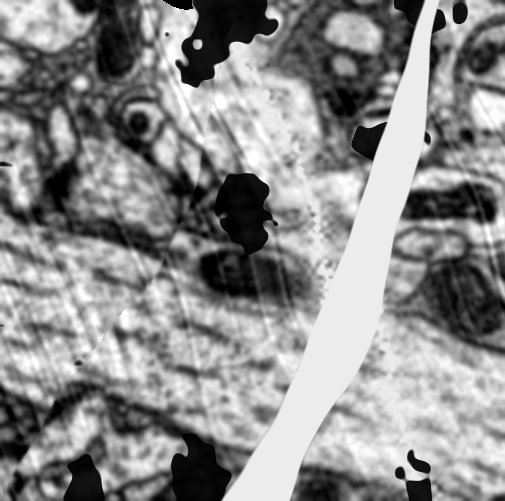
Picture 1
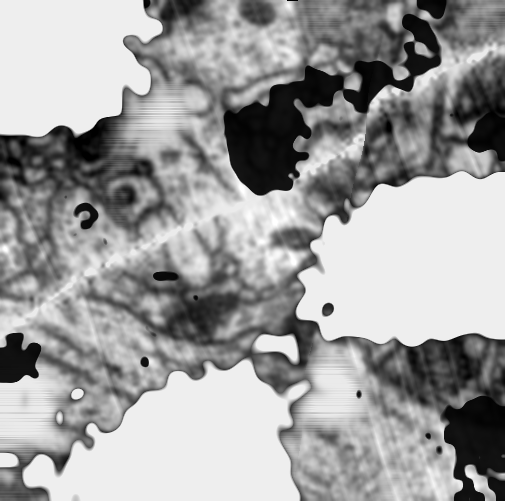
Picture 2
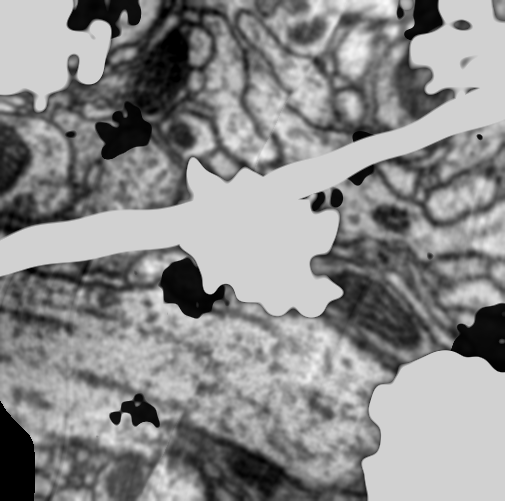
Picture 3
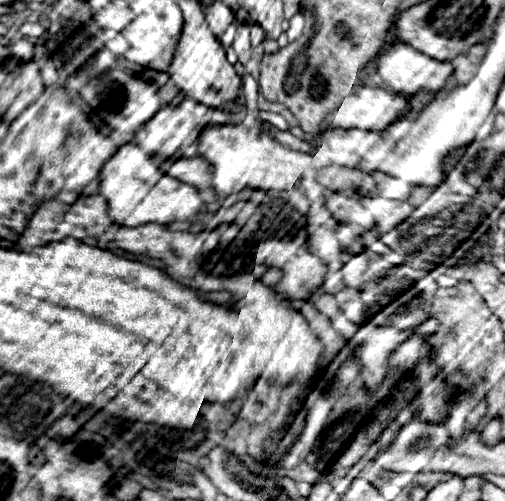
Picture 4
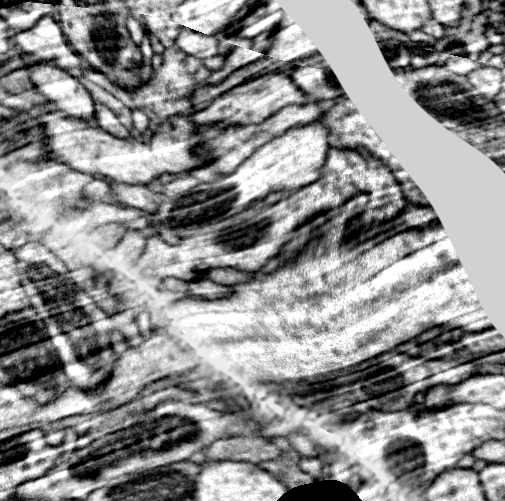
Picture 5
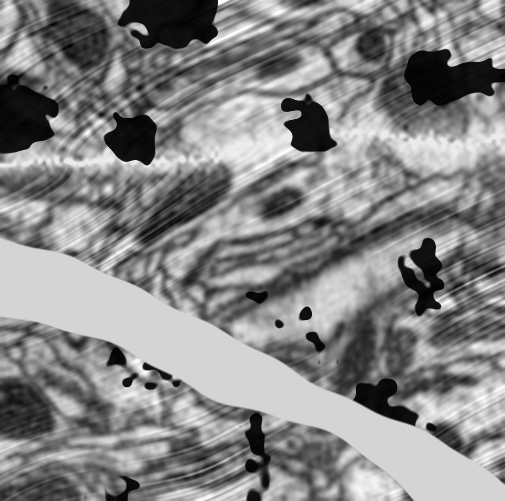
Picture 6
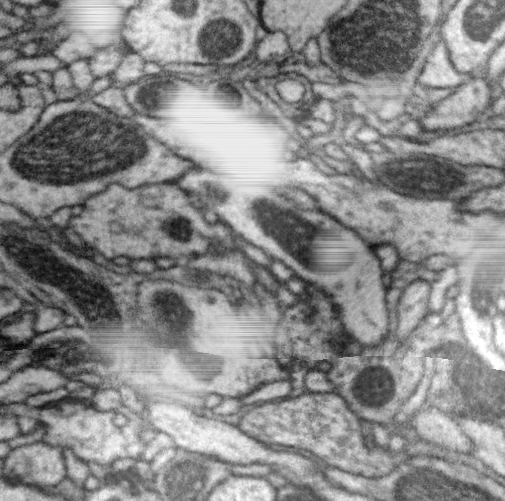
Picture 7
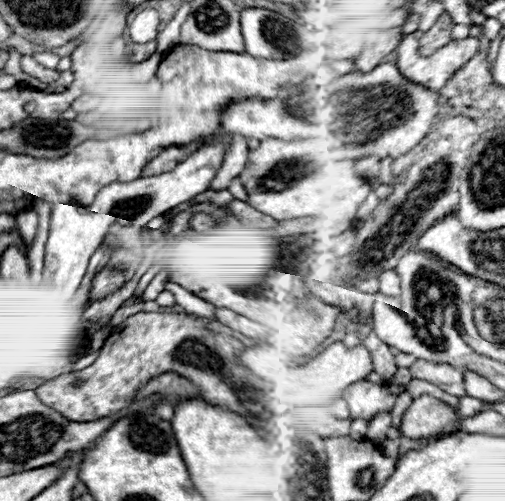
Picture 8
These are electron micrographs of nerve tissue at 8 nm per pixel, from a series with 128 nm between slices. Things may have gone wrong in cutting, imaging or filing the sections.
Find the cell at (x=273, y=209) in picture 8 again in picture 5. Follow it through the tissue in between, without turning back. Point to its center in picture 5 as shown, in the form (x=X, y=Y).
(x=246, y=242)

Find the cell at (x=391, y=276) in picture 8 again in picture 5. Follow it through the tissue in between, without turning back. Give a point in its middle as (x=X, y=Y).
(x=438, y=350)

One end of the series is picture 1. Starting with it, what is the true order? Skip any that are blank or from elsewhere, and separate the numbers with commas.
1, 2, 3, 4, 5, 6, 7, 8

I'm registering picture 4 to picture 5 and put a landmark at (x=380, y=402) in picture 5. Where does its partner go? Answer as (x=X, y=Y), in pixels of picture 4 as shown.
(x=28, y=421)

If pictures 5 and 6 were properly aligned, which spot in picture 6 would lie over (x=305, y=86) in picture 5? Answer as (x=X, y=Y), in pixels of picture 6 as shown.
(x=345, y=64)

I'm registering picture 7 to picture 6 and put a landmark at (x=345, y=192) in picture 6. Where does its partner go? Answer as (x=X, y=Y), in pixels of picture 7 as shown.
(x=132, y=231)

